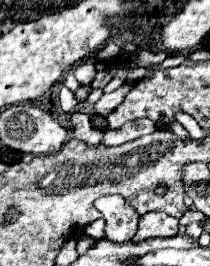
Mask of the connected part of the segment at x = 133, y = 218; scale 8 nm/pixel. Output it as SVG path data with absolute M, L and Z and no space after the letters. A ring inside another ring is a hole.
M103 196L95 202L95 206L107 222L107 240L129 242L133 238L133 232L137 232L139 214L129 208L129 204L121 196Z

